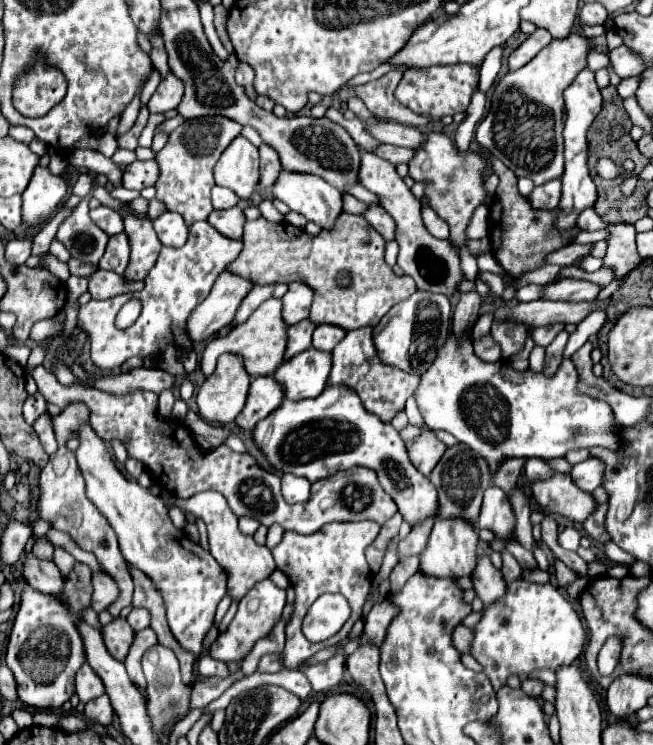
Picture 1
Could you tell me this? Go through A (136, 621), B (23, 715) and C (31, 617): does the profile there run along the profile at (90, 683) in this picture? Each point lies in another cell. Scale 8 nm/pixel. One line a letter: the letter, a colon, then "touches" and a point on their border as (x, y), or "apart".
A: apart
B: apart
C: touches (75, 675)

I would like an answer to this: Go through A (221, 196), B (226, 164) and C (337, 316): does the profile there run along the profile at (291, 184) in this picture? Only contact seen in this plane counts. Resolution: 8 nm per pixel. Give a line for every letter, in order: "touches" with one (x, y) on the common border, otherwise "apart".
A: apart
B: apart
C: touches (334, 223)

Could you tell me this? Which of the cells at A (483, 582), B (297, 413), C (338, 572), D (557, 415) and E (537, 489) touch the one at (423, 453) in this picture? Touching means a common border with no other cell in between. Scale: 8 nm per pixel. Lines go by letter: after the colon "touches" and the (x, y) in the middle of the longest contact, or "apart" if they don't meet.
A: apart
B: touches (411, 462)
C: apart
D: touches (429, 428)
E: apart

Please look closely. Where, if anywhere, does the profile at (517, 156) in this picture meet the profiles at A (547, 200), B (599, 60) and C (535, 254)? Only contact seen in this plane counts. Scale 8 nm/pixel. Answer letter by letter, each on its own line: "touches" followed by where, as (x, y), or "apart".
A: touches (547, 183)
B: touches (585, 58)
C: touches (505, 165)

